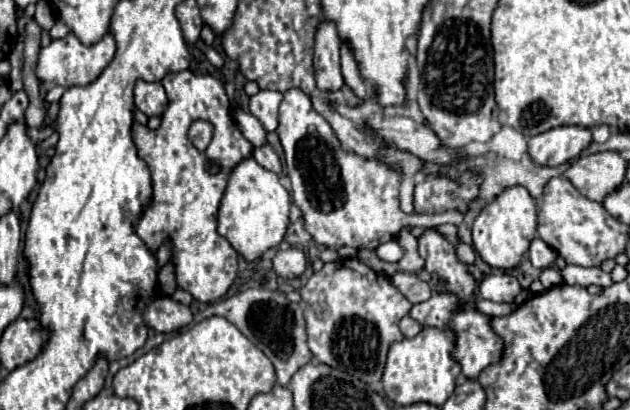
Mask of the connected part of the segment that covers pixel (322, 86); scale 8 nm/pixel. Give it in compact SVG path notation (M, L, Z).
M322 20L316 32L314 72L316 72L316 86L322 94L336 92L344 86L344 78L340 72L340 38L334 22Z

